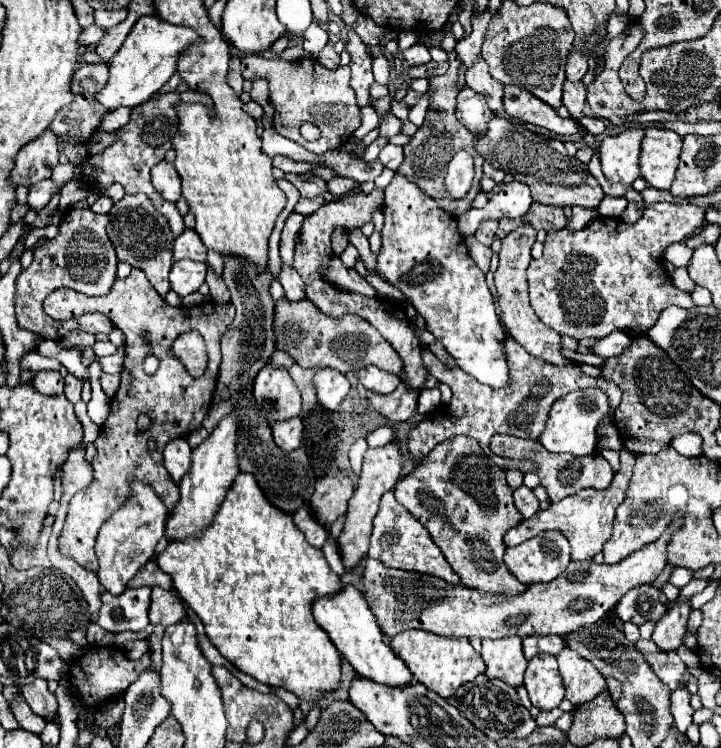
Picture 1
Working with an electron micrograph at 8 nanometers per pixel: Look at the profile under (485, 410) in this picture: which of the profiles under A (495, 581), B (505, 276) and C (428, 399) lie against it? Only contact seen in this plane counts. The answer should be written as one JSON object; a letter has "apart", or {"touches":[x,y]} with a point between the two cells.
{"A":{"touches":[453,436]},"B":{"touches":[538,357]},"C":{"touches":[434,408]}}

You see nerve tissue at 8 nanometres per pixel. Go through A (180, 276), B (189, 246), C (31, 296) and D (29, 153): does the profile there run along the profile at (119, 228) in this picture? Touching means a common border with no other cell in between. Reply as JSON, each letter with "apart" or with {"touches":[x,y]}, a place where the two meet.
{"A":{"touches":[169,274]},"B":{"touches":[172,250]},"C":{"touches":[110,239]},"D":"apart"}

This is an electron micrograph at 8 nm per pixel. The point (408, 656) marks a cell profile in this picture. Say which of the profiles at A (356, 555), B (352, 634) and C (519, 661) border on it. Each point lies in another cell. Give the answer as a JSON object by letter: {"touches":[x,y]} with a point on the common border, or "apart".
{"A":"apart","B":{"touches":[401,659]},"C":{"touches":[483,662]}}

